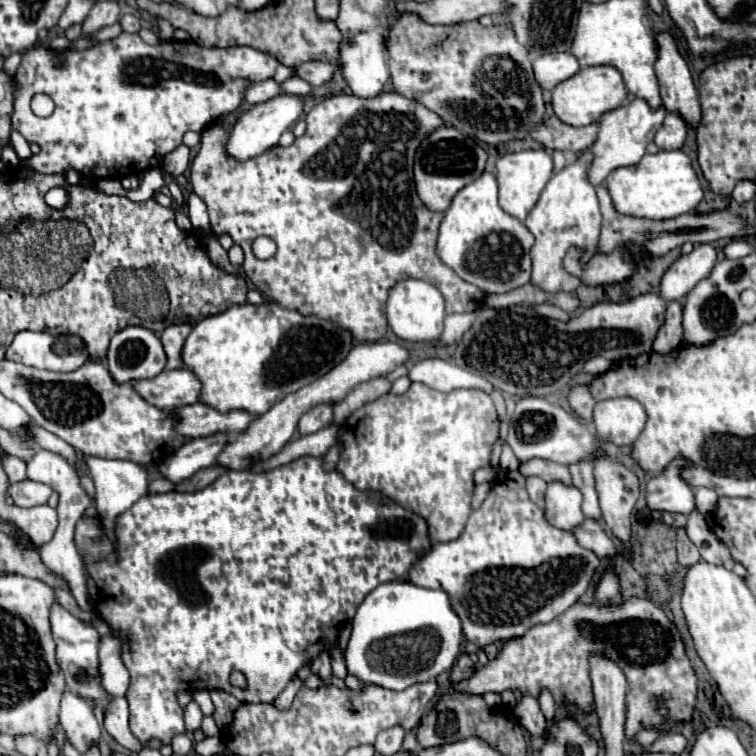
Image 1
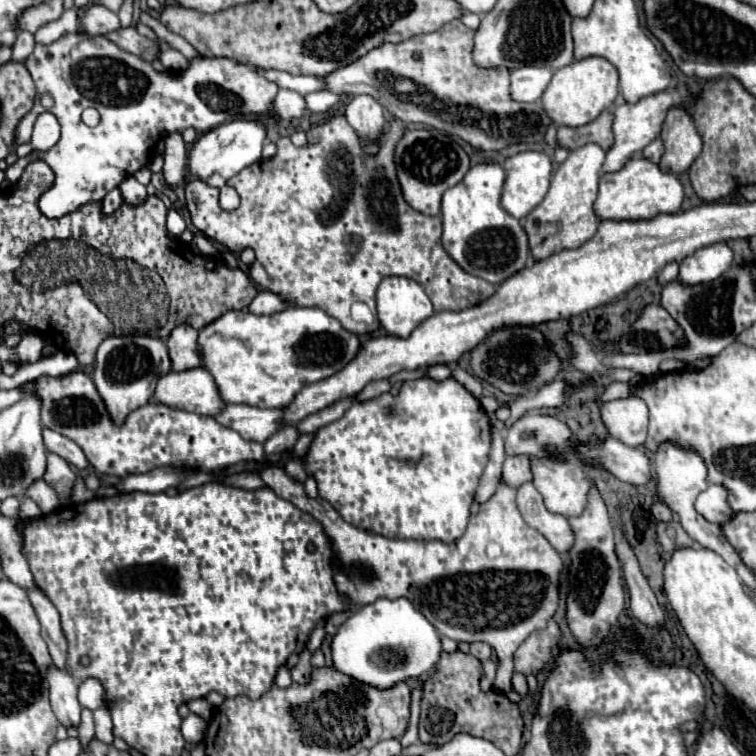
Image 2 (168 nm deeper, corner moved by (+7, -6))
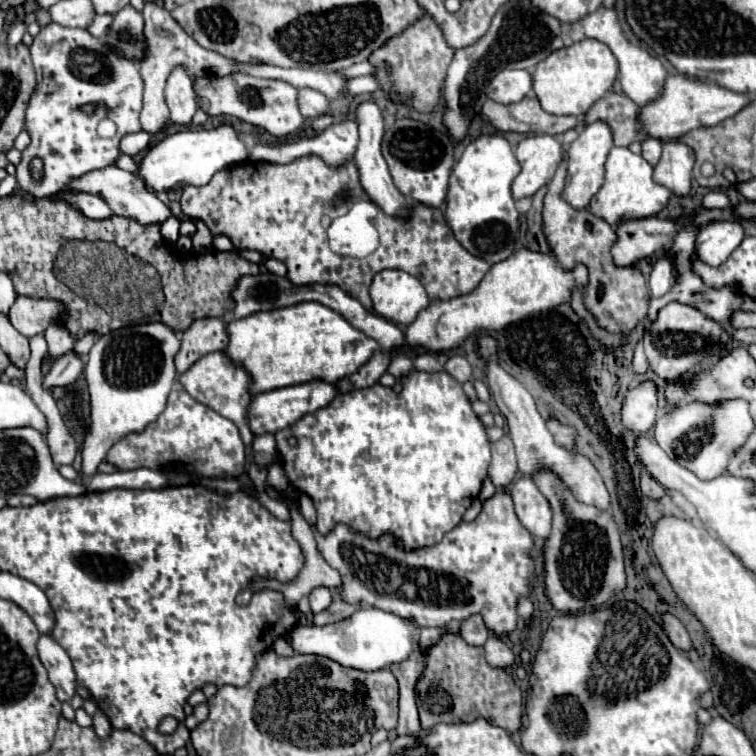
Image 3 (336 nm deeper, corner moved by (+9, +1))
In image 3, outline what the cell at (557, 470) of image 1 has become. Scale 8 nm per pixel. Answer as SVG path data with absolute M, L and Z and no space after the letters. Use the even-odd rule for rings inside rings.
M503 436L497 442L491 442L491 454L493 454L493 460L489 464L489 478L497 488L507 488L517 476L517 456L509 436Z

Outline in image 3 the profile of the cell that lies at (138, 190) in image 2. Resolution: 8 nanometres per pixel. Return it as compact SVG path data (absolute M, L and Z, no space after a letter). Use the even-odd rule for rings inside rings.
M109 166L97 172L89 172L79 180L71 182L73 190L79 192L87 192L87 194L97 194L101 196L109 208L117 214L117 216L127 216L127 218L135 218L141 224L151 224L151 222L163 222L167 220L173 212L155 196L155 192L151 192L149 188L145 188L145 180L141 180L137 174L121 170L117 166Z

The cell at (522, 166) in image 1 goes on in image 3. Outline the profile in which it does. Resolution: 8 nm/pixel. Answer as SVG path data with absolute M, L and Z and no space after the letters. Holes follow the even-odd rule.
M527 136L517 144L515 156L521 164L521 172L513 180L511 192L515 200L521 200L551 182L563 158L563 148L557 136Z

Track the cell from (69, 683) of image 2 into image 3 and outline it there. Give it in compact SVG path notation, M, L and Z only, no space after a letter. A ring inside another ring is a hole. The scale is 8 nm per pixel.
M41 636L37 642L37 650L43 666L49 672L49 680L57 690L57 700L71 702L77 690L77 680L67 652L51 636Z

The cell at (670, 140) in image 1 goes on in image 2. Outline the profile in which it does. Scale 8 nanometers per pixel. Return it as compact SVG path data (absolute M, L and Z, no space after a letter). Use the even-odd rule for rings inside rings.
M655 139L653 143L649 143L643 149L643 155L645 155L645 159L649 159L653 163L659 163L661 161L661 155L663 155L663 141L661 139Z

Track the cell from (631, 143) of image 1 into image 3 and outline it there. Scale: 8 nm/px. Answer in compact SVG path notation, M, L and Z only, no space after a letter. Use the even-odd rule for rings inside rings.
M675 74L665 80L665 88L657 100L651 100L649 104L639 108L637 122L639 122L639 130L645 136L665 140L665 138L673 138L673 136L683 136L685 132L699 128L699 126L715 126L721 120L737 114L747 102L749 102L747 94L731 92L713 82Z

